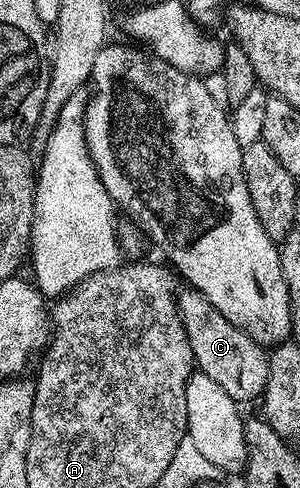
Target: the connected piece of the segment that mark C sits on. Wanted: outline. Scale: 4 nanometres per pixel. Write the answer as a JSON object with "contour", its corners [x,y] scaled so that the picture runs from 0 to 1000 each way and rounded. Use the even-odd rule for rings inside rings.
{"contour":[[[647,592],[620,594],[593,598],[590,619],[597,648],[623,668],[650,752],[697,773],[710,773],[710,781],[723,781],[723,789],[737,789],[737,797],[750,797],[763,814],[790,822],[860,820],[877,799],[890,795],[893,721],[867,705],[847,703],[813,678],[790,674],[790,666],[737,650],[737,641],[723,641],[717,627],[677,602]]]}

